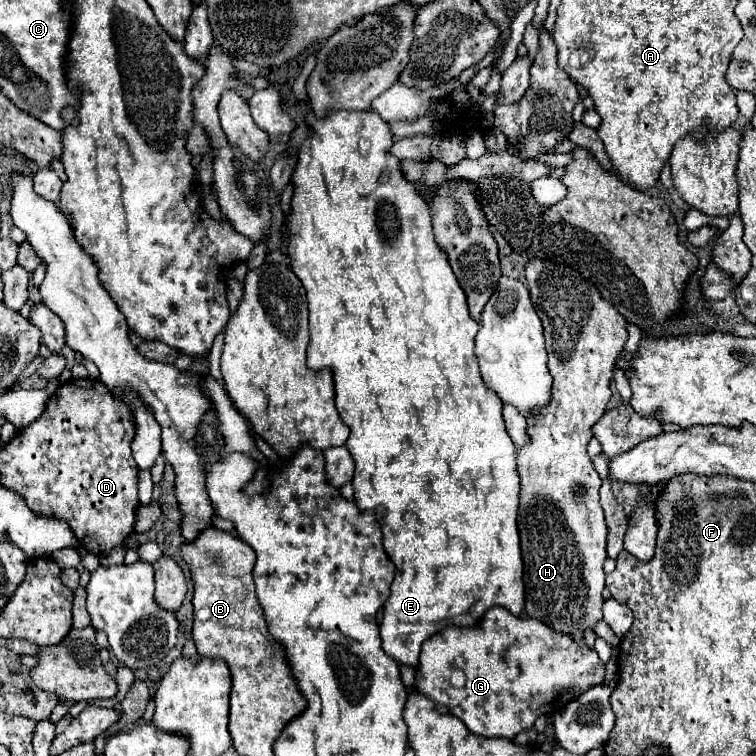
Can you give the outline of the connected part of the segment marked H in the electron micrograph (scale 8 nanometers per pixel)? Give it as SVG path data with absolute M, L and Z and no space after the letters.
M533 258L527 268L527 286L531 292L533 306L543 322L549 372L553 376L553 400L539 416L527 422L529 444L517 452L517 472L521 476L521 504L519 504L519 536L521 536L521 556L525 562L525 614L537 618L559 634L571 636L575 630L585 632L601 622L601 604L605 588L603 562L607 560L607 524L603 518L603 508L599 504L601 478L595 472L591 458L587 454L587 444L591 440L591 426L603 416L605 406L611 398L611 378L615 368L615 358L627 342L625 318L601 298L599 290L585 280L579 272L569 266L559 266L549 260Z

